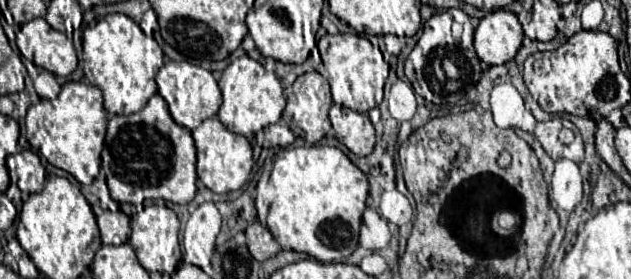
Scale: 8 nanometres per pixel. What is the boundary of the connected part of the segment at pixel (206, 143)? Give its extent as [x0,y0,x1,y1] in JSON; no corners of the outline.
[193,117,253,193]

